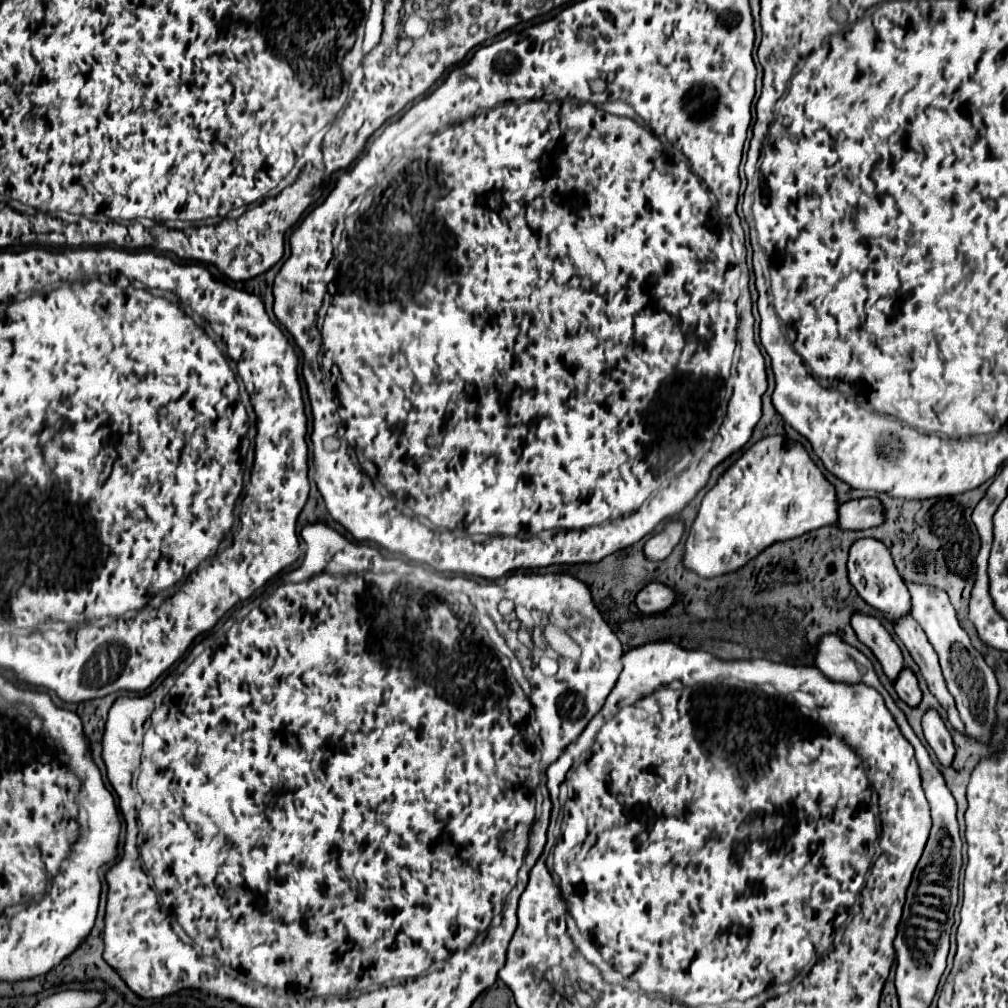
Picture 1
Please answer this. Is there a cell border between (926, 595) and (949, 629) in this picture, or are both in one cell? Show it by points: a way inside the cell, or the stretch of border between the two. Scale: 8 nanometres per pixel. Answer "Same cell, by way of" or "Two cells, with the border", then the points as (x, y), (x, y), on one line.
Same cell, by way of (938, 612)

